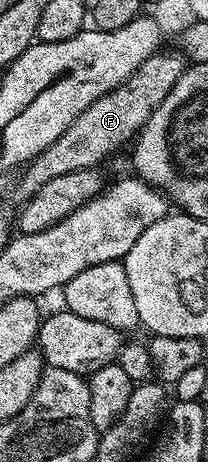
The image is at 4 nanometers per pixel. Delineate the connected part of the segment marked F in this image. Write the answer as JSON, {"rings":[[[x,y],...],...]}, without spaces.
{"rings":[[[159,52],[150,56],[138,69],[113,92],[99,97],[90,108],[86,108],[78,119],[50,146],[43,150],[25,167],[20,180],[21,199],[32,198],[43,184],[55,177],[64,176],[67,172],[93,169],[110,153],[128,143],[139,133],[146,120],[166,100],[170,88],[178,84],[178,78],[186,69],[186,58],[183,53],[165,54]]]}

